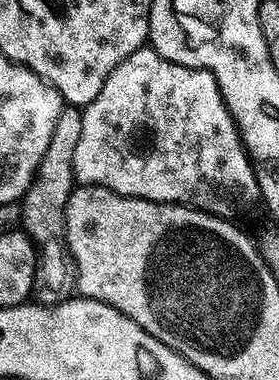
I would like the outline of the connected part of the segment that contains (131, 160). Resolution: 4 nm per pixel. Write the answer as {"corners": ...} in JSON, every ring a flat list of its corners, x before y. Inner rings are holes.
{"corners":[[153,46,137,48,131,56,124,58,116,70,104,82,100,94,91,104,85,105,82,113,84,130,80,133,80,142,76,146,76,158,74,159,74,179,79,185,98,184,101,188,107,188,118,192,122,196,139,196,145,200,159,200,162,204,185,204,187,206,209,206,214,210,222,210,226,200,218,192,227,192,230,196,238,196,242,204,250,204,259,199,258,180,254,177,254,166,250,163,250,157,246,155,242,147,242,137,238,135,238,127,234,119,230,117,230,111,226,109,224,98,218,89,216,78,208,70,203,68,189,68,180,66,176,62,166,60]]}

